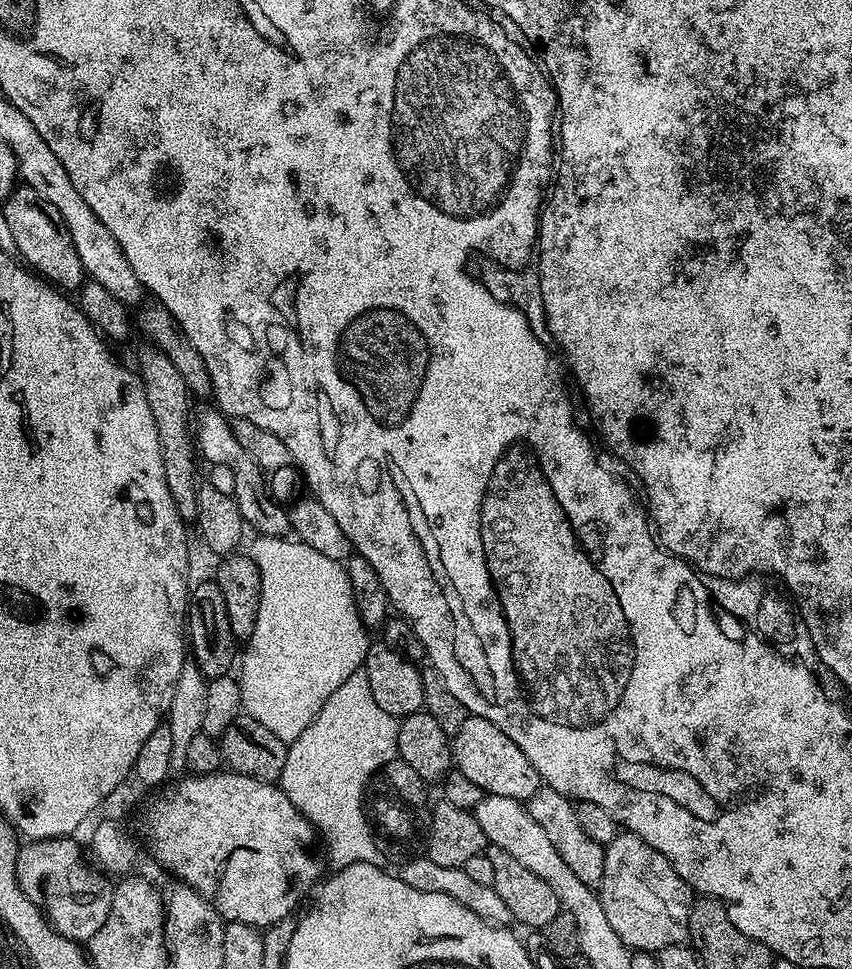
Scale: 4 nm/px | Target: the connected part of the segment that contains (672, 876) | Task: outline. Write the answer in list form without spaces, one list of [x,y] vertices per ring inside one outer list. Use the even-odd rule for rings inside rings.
[[[621,831],[604,849],[604,873],[598,895],[606,919],[626,948],[637,952],[660,952],[666,946],[685,943],[688,915],[694,893],[654,846],[642,842],[634,833]]]

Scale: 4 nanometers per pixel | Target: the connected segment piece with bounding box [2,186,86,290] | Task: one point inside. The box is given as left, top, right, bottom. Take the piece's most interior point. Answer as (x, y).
(40, 237)

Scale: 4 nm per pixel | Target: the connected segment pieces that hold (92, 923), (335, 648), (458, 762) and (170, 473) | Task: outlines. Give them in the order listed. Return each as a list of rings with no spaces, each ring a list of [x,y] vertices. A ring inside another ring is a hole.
[[[56,836],[53,840],[25,843],[18,854],[16,877],[26,898],[42,909],[58,934],[86,942],[102,930],[102,922],[106,922],[106,914],[110,914],[114,884],[103,871],[93,867],[86,856],[84,861],[74,841],[72,836]]]
[[[257,535],[255,539],[250,555],[262,578],[262,598],[254,634],[248,637],[248,649],[245,652],[243,649],[238,664],[242,712],[254,718],[254,722],[262,722],[270,734],[289,745],[302,734],[302,730],[306,730],[306,726],[310,726],[310,722],[314,722],[314,718],[318,718],[318,710],[322,710],[326,698],[330,698],[350,674],[361,671],[368,653],[370,632],[364,627],[362,618],[358,618],[348,569],[341,561],[326,558],[326,554],[318,554],[318,550],[287,535]]]
[[[465,715],[451,742],[455,771],[466,774],[466,778],[475,782],[487,795],[526,802],[542,787],[538,770],[530,766],[530,758],[526,758],[526,754],[522,754],[522,750],[518,750],[518,746],[514,746],[498,726],[494,726],[494,722],[486,722],[486,718]]]
[[[147,346],[140,352],[140,368],[138,375],[146,402],[150,402],[150,414],[154,414],[154,426],[158,426],[158,442],[162,446],[162,470],[166,470],[166,487],[170,489],[170,498],[174,498],[174,510],[178,510],[180,519],[192,522],[197,519],[198,490],[200,484],[196,480],[196,460],[198,450],[194,445],[194,438],[190,429],[190,412],[188,416],[188,396],[190,385],[182,374],[154,346]]]

